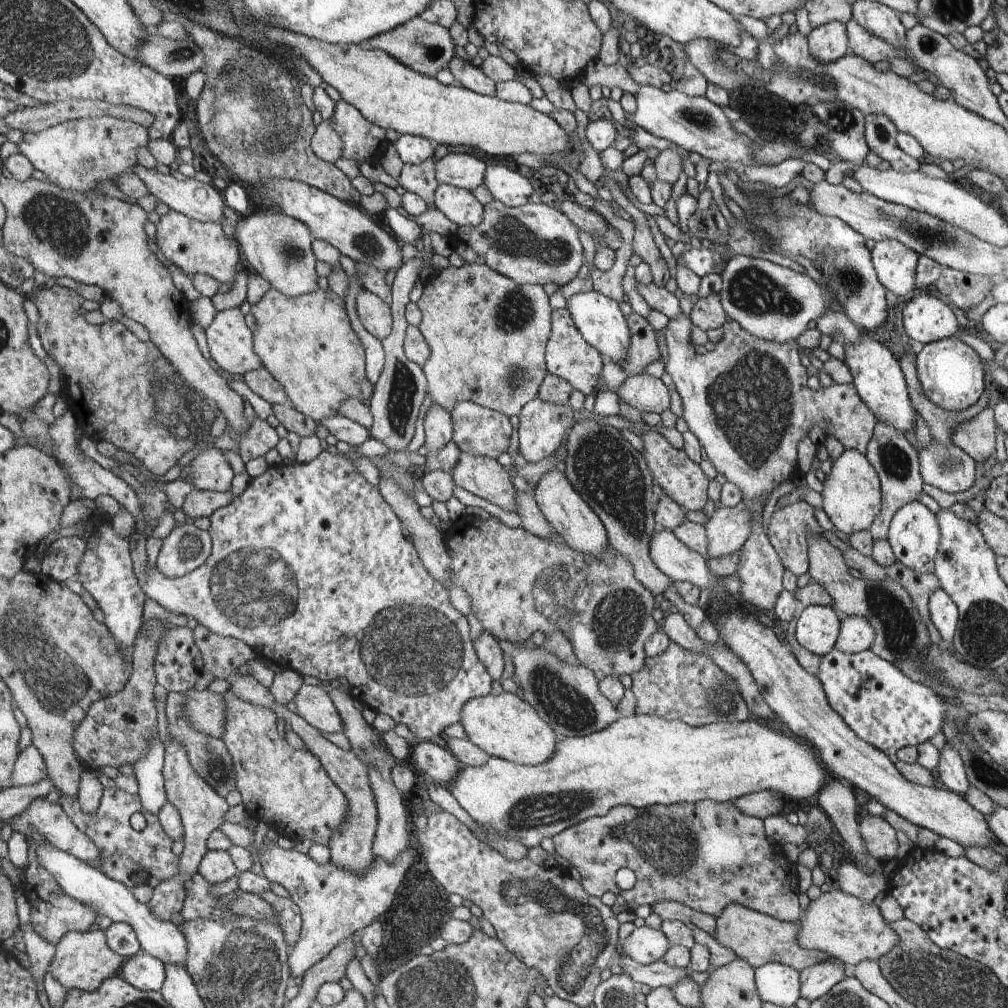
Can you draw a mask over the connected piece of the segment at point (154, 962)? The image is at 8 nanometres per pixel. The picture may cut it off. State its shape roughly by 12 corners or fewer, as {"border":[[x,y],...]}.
{"border":[[140,951],[122,978],[141,991],[159,991],[165,963]]}

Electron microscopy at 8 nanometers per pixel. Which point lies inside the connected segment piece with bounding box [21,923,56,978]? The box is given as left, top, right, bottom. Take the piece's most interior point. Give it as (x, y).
(40, 952)

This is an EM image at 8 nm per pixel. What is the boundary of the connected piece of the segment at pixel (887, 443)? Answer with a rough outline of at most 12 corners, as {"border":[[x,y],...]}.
{"border":[[877,421],[865,457],[878,473],[881,511],[870,530],[918,500],[918,453],[901,430]]}

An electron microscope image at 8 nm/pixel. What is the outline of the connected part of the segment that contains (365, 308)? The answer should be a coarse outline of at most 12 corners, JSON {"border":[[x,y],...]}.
{"border":[[368,289],[355,301],[364,328],[380,340],[393,328],[392,307]]}

